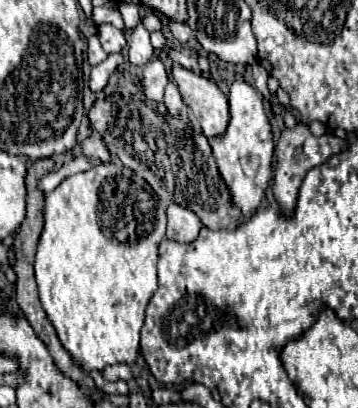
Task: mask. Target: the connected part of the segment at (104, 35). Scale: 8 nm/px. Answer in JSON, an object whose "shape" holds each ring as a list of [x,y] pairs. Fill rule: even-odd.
{"shape":[[[102,24],[98,28],[98,38],[102,42],[102,48],[106,54],[112,54],[112,52],[122,52],[124,46],[126,46],[126,38],[120,30],[116,30],[114,26],[110,24]]]}

